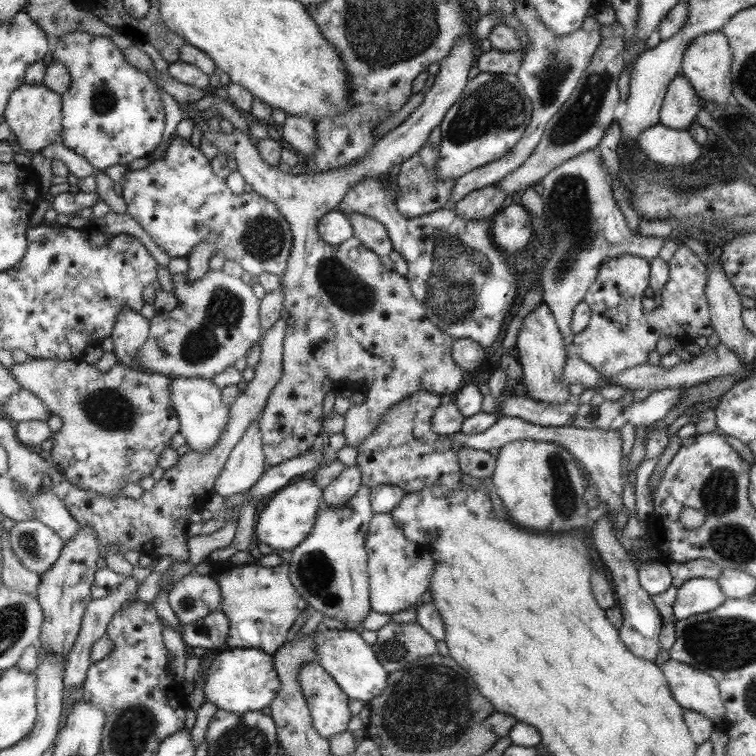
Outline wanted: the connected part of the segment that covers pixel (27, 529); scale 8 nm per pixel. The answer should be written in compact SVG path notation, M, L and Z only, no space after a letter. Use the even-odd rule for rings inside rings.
M33 518L14 524L10 545L21 564L42 577L60 559L65 542L43 521Z

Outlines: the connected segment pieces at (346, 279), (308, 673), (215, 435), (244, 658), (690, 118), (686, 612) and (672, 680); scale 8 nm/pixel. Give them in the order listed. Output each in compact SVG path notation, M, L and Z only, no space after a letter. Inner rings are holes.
M464 34L453 45L450 53L439 61L439 70L434 75L432 87L424 94L421 104L403 121L397 128L391 130L376 140L373 148L357 162L350 165L326 170L325 172L309 172L292 175L288 171L282 171L278 167L264 163L257 147L251 144L247 135L234 129L233 133L226 135L220 129L212 133L208 131L205 119L199 111L185 113L189 120L199 117L201 138L208 143L214 144L225 156L231 154L236 162L236 170L244 178L244 182L251 186L251 190L259 196L273 202L283 216L293 234L289 260L286 263L286 272L280 278L282 303L285 312L289 314L287 328L282 342L282 373L277 384L271 389L266 404L259 415L259 432L262 438L262 453L267 466L278 465L280 462L297 457L298 454L313 448L313 440L317 438L319 420L321 420L321 404L325 394L331 390L333 378L335 380L365 380L367 390L363 392L363 402L350 406L345 413L343 436L345 445L356 447L380 421L378 418L390 409L396 402L410 397L419 391L434 392L441 397L446 397L459 390L468 379L466 372L454 363L453 351L454 338L439 330L434 323L426 317L425 307L413 296L410 291L409 279L406 276L396 274L394 271L386 271L381 265L375 252L371 251L357 240L357 244L341 244L341 252L337 252L337 245L330 246L318 236L318 221L326 212L336 210L341 204L347 189L350 189L357 181L367 177L387 173L395 164L401 164L410 156L413 156L425 141L429 132L439 126L450 106L458 100L458 96L466 86L467 71L473 62L473 48L470 34Z
M306 662L298 670L297 681L310 708L314 730L329 739L345 732L349 722L349 700L338 683L318 662Z
M171 378L170 381L170 399L173 403L174 410L177 412L179 419L179 434L184 436L186 444L193 452L205 454L218 443L219 437L226 428L226 424L230 420L230 406L221 403L220 387L216 387L209 379L201 378Z
M227 649L211 657L203 678L203 697L217 710L233 714L260 711L279 691L279 680L275 676L274 657L258 649Z
M679 74L670 82L662 100L658 124L673 130L685 129L694 121L702 106L689 81Z
M692 578L676 588L672 613L676 620L689 618L694 614L715 610L725 599L717 580Z
M673 659L666 660L660 668L679 707L701 714L714 726L722 725L725 708L714 678Z

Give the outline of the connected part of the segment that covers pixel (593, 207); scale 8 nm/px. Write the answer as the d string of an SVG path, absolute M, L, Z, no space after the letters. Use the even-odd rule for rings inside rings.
M597 149L572 156L549 171L539 183L543 188L543 218L553 239L550 258L546 260L539 278L542 287L541 302L550 307L569 351L574 335L570 329L573 309L578 302L583 301L589 284L597 276L599 265L625 254L639 256L650 262L658 257L662 244L667 239L653 236L647 238L630 232L611 195L609 175Z

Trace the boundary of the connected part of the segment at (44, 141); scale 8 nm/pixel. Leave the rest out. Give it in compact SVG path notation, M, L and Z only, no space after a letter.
M25 83L12 95L6 110L6 121L16 135L18 146L30 153L41 153L52 144L63 142L64 98L62 94L43 85Z

